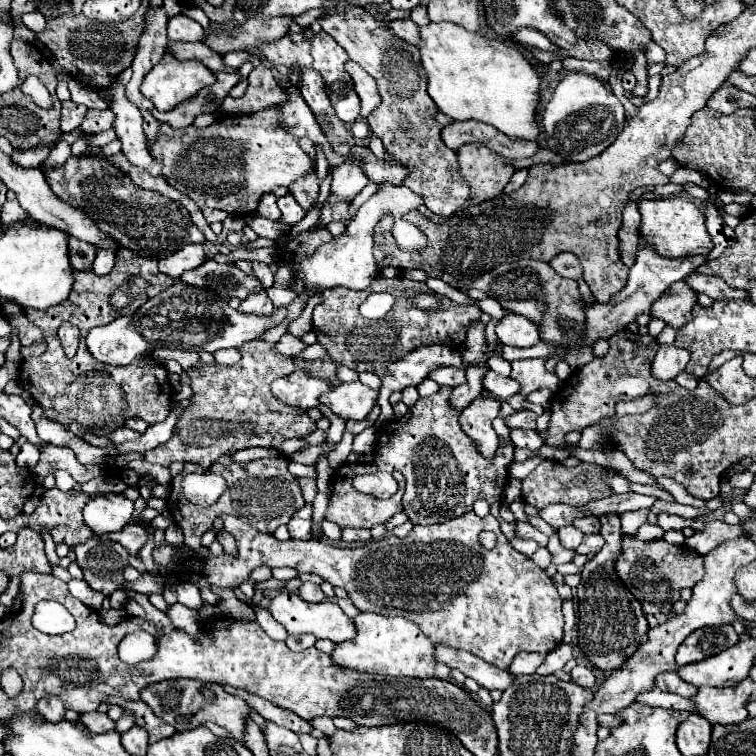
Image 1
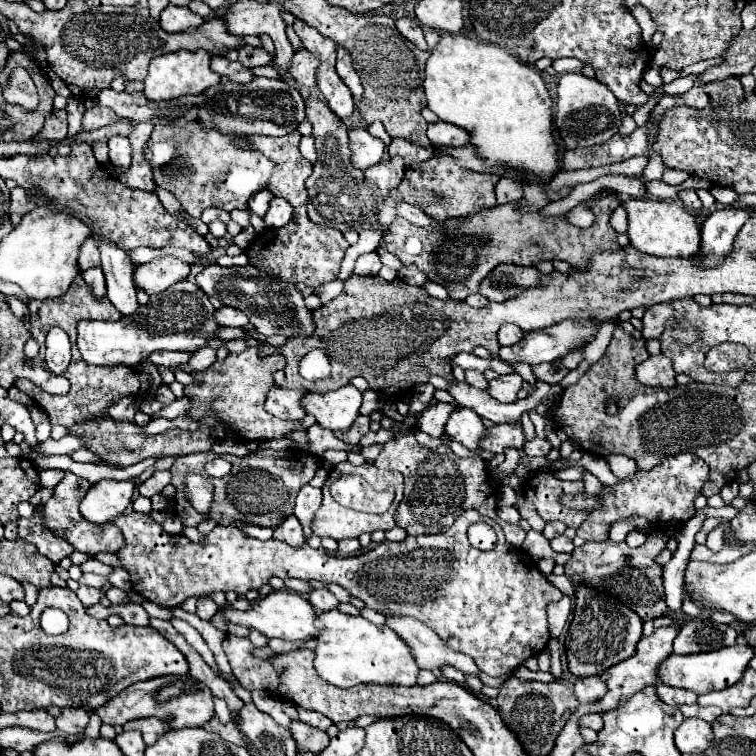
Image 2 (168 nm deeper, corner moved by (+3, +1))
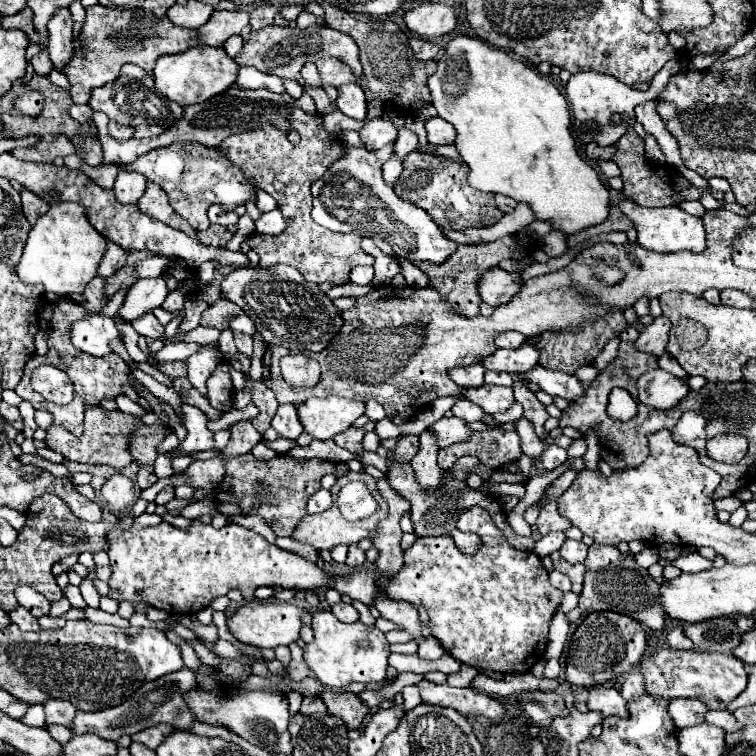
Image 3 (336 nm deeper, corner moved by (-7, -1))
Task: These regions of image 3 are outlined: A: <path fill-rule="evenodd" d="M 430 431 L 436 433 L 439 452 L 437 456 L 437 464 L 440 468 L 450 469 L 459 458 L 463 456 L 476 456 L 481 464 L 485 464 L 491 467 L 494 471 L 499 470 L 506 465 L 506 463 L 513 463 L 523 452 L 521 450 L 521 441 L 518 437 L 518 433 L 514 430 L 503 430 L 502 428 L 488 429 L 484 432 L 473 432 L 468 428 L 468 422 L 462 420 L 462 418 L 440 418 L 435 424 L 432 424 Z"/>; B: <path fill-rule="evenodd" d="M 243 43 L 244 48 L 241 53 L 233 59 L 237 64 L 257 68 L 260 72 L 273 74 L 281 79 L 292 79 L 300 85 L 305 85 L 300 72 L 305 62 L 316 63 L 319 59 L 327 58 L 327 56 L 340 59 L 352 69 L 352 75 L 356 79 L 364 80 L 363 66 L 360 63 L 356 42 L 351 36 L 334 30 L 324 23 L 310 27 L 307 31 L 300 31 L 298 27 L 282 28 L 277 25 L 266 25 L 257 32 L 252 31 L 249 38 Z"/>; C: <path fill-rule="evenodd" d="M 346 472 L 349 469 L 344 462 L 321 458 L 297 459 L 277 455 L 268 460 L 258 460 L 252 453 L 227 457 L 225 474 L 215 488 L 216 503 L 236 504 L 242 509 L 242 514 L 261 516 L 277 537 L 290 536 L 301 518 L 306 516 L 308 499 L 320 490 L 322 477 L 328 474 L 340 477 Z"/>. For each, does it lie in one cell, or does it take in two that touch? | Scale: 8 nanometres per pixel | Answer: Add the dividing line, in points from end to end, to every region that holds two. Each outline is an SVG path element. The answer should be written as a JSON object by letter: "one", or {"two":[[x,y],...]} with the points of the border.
{"A":{"two":[[472,431],[465,441],[459,441],[439,449]]},"B":"one","C":"one"}

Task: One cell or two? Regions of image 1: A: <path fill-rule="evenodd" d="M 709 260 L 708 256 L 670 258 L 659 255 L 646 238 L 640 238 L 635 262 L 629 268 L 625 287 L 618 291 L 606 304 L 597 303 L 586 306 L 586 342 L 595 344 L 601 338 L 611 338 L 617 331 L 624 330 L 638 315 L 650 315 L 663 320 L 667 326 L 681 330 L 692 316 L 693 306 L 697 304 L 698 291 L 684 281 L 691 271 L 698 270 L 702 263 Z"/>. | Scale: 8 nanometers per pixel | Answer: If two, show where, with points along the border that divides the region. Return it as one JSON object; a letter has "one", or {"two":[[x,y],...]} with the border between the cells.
{"A":{"two":[[683,280],[676,280],[650,308],[652,315]]}}

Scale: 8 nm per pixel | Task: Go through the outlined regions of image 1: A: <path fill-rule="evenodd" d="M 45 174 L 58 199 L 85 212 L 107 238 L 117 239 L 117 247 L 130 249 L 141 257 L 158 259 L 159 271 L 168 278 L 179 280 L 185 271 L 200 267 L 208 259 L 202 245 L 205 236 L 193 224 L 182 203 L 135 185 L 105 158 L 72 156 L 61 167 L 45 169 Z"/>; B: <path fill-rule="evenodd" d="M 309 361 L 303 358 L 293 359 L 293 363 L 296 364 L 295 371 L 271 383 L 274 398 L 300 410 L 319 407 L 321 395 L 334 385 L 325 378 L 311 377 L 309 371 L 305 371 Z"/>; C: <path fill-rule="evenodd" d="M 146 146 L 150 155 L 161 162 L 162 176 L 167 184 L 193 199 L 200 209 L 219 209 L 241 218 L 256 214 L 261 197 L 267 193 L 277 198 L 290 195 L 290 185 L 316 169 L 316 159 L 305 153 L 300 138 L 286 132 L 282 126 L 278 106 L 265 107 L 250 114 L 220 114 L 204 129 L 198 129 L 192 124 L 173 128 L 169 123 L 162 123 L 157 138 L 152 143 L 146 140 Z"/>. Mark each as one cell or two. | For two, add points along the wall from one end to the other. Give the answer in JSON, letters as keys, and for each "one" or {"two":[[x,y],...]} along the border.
{"A":{"two":[[201,244],[198,242],[187,243],[158,260]]},"B":"one","C":"one"}

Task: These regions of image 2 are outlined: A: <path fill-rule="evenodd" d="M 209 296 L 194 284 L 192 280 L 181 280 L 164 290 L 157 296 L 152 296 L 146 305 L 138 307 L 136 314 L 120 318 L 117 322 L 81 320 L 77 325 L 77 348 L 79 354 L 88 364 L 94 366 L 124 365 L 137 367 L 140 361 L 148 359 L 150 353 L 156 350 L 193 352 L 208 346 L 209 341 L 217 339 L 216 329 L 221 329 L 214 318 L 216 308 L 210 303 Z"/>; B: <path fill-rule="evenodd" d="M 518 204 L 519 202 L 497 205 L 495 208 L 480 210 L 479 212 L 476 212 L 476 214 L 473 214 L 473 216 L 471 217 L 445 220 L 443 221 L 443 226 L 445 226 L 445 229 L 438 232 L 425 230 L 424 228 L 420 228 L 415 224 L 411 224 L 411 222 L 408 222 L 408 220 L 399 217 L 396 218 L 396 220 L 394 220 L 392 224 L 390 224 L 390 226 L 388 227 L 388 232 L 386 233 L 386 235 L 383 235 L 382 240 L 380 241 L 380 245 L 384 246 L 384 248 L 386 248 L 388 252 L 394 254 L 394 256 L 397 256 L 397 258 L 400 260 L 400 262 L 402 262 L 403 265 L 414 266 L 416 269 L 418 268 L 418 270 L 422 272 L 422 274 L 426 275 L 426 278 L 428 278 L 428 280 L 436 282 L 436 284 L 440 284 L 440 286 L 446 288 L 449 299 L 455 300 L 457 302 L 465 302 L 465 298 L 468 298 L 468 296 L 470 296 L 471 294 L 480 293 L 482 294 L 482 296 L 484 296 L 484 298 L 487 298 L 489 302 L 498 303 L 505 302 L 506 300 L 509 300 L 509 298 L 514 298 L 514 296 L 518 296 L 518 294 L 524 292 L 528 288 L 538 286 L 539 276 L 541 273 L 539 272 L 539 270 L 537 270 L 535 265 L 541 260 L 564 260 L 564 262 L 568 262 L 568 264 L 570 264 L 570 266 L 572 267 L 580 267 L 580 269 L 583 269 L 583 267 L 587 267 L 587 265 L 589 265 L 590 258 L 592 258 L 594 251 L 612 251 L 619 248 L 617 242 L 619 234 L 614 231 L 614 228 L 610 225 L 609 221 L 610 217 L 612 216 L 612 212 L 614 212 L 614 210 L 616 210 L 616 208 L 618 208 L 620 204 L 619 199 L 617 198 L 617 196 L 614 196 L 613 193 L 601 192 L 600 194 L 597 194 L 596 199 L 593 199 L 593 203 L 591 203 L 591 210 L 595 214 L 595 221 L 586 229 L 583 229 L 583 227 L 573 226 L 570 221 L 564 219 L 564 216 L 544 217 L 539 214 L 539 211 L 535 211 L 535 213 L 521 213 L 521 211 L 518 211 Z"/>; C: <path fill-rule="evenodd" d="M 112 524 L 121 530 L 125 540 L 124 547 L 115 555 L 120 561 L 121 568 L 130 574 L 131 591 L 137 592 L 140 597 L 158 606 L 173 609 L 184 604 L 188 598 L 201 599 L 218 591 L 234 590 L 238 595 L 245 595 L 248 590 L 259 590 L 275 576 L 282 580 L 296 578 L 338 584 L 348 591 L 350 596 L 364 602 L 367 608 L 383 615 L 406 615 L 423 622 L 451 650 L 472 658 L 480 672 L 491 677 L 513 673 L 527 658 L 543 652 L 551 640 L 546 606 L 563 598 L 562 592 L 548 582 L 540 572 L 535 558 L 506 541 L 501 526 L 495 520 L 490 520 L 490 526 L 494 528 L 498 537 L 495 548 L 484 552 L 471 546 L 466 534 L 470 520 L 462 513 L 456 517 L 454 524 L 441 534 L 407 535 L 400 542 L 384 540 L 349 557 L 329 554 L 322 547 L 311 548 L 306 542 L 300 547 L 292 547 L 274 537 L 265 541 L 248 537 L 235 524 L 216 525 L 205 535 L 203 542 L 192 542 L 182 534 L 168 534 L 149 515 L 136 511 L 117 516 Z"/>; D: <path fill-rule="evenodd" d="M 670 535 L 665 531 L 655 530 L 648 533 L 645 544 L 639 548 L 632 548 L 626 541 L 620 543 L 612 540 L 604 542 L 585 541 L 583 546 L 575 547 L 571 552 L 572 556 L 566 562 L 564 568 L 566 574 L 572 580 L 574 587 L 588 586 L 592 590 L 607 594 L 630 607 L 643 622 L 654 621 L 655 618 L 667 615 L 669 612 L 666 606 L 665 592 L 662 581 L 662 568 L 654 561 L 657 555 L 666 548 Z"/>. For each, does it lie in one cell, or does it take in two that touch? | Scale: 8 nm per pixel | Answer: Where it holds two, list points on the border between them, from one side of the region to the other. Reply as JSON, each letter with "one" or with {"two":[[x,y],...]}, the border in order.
{"A":"one","B":{"two":[[534,266],[514,263],[498,264],[479,283],[479,292]]},"C":"one","D":"one"}

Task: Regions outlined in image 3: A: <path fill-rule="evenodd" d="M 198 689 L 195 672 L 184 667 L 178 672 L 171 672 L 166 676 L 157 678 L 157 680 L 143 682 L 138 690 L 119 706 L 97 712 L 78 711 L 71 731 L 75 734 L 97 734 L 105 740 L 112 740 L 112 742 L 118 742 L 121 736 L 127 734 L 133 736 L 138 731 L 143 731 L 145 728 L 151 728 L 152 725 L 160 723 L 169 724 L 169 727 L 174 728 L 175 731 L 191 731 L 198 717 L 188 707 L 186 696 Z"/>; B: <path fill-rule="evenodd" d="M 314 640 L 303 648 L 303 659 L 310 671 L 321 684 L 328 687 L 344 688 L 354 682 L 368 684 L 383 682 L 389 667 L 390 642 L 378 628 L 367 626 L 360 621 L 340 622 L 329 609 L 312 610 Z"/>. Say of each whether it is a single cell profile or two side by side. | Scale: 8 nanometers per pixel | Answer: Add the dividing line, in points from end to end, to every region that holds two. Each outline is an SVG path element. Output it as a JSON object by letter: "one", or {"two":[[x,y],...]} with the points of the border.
{"A":"one","B":"one"}

